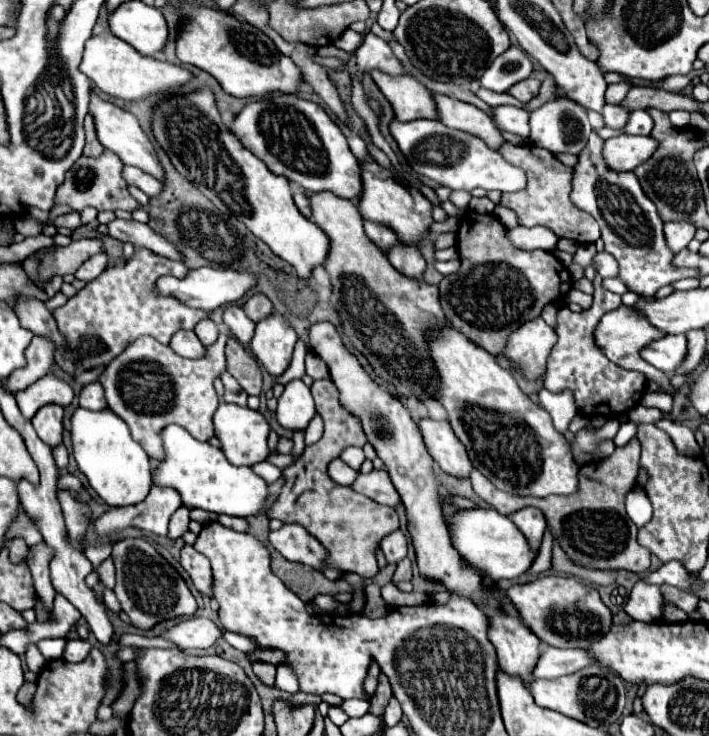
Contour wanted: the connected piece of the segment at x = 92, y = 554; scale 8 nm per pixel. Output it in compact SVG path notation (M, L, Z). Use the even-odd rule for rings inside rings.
M99 544L99 546L87 546L85 556L91 560L91 564L97 568L105 558L111 556L111 544Z

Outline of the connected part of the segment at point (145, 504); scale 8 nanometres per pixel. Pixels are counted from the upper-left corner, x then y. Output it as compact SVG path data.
M153 486L143 502L135 506L111 508L97 520L95 528L100 536L109 536L112 532L124 530L129 526L167 536L169 518L181 504L183 502L177 490Z

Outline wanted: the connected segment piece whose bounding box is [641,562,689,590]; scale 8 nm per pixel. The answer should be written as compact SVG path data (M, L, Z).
M669 562L669 564L663 564L659 570L643 576L641 580L647 582L647 584L671 584L671 586L677 586L683 590L681 582L685 582L685 574L689 574L685 568L681 568L679 562Z

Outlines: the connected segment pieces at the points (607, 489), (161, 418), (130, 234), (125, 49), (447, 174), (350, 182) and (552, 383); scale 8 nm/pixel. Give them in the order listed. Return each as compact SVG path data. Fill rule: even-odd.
M631 438L627 446L615 448L615 452L605 460L595 460L579 468L579 490L573 496L511 496L503 490L497 490L479 470L471 472L473 490L491 504L497 512L511 516L513 512L535 506L539 508L553 536L559 540L561 548L569 560L595 570L629 570L645 572L649 568L651 552L637 542L637 526L625 512L625 494L635 488L639 472L639 440Z
M223 328L219 340L207 348L205 358L189 360L181 358L155 338L141 336L129 344L113 362L109 362L103 374L99 374L97 380L105 390L107 408L127 422L131 436L151 458L165 458L161 430L169 424L183 426L193 438L201 442L207 442L215 436L215 428L209 426L209 412L219 406L213 380L219 378L219 374L225 370L225 342L227 328Z
M113 220L109 224L109 234L121 242L131 242L135 246L143 246L149 248L151 252L169 258L169 260L179 260L183 262L183 254L177 250L177 246L173 242L169 242L165 236L157 234L155 230L151 230L147 224L139 224L135 220L127 222L127 220Z
M109 30L91 36L85 42L85 54L79 68L101 92L121 100L141 100L141 98L149 98L151 94L163 96L167 90L191 80L191 74L185 68L143 56L131 44L113 36Z
M413 120L413 122L399 122L391 124L391 134L397 140L401 152L405 154L411 170L419 176L431 178L441 186L453 190L499 190L499 192L519 192L527 186L527 176L521 168L511 166L499 150L489 148L481 138L447 128L439 120Z
M279 94L265 100L249 102L233 120L231 130L241 144L261 158L273 174L281 174L301 184L307 192L331 190L333 194L357 200L361 196L361 168L347 146L347 138L327 112L295 94Z
M601 276L593 280L593 286L595 286L595 296L593 296L593 306L589 310L575 314L565 306L557 312L557 326L555 326L557 344L551 350L549 370L543 384L549 392L571 390L579 414L587 418L603 416L603 412L607 416L621 416L639 404L641 396L645 394L647 378L641 372L621 370L617 364L609 362L601 354L601 350L597 350L597 344L593 342L593 330L605 312L617 310L621 306L621 296L603 290ZM591 412L599 412L599 414L591 414Z

